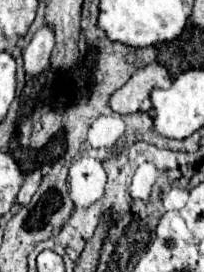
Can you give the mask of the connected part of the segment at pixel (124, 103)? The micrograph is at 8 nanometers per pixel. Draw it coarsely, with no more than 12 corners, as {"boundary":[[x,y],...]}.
{"boundary":[[161,64],[137,70],[109,106],[117,114],[151,110],[151,90],[169,88]]}

